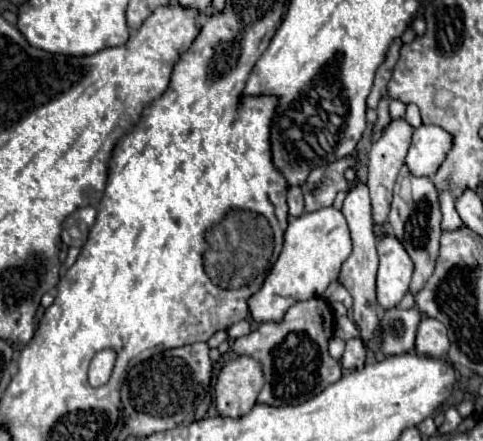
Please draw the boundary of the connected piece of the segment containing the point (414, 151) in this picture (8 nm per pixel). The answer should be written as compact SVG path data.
M419 126L413 134L405 166L413 176L433 176L449 152L451 134L439 126Z

